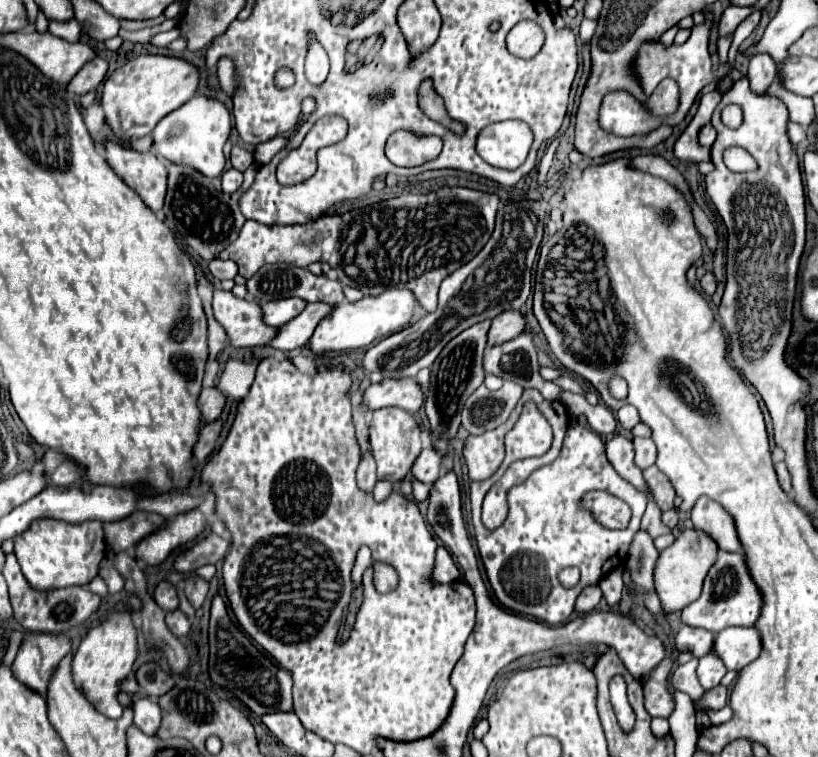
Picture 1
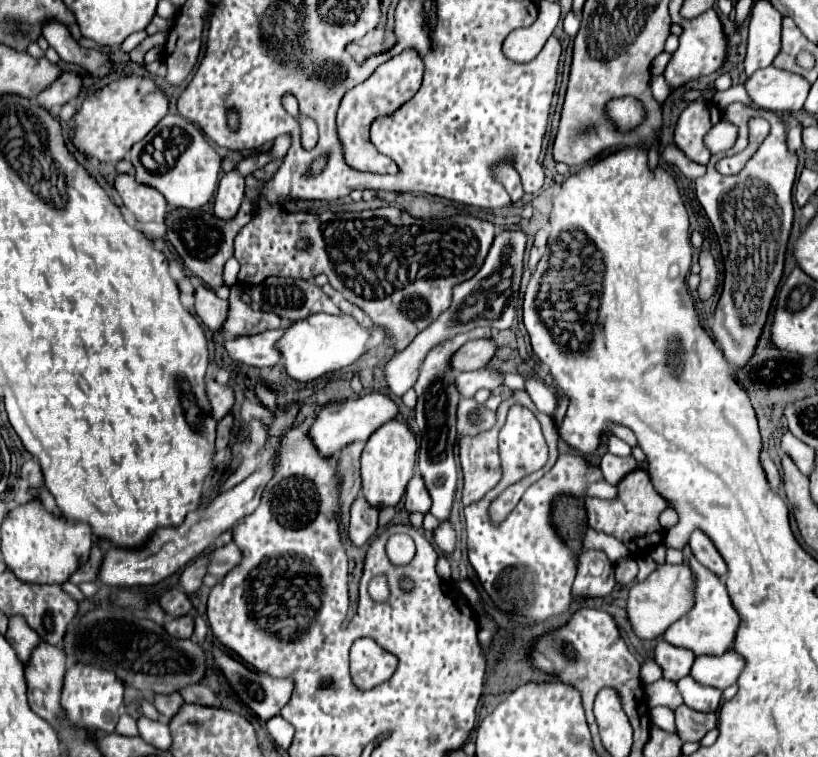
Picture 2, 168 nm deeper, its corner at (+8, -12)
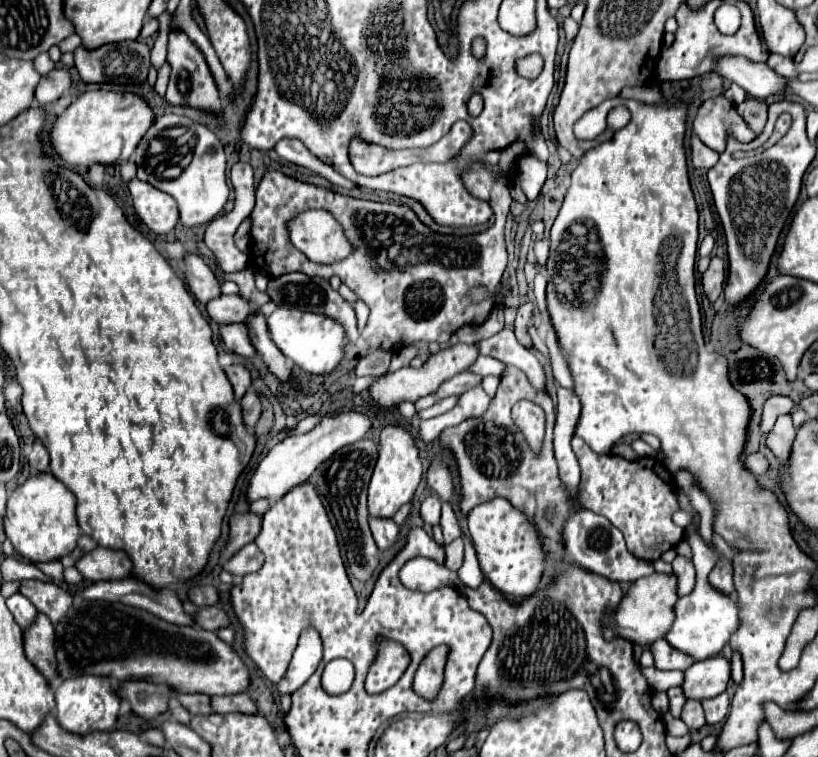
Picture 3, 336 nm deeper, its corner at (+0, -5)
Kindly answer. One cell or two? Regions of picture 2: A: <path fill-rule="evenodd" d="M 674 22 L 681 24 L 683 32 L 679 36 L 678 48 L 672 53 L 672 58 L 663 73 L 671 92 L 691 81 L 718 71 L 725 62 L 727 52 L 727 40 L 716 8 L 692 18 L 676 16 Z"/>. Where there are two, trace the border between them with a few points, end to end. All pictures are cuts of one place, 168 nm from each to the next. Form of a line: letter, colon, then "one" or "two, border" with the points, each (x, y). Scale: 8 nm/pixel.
A: one

